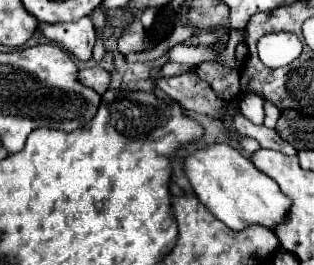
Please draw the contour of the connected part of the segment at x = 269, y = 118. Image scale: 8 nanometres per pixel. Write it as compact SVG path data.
M266 101L264 103L264 125L266 127L274 127L278 117L280 117L280 109L272 101Z

